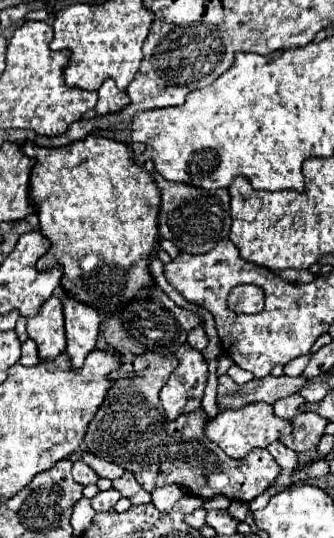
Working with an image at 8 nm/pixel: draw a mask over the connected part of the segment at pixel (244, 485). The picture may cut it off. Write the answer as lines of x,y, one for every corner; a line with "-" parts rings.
173,354
121,356
121,366
111,372
107,396
89,422
83,438
87,452
119,464
123,470
131,470
135,480
147,492
157,486
179,484
191,496
199,496
203,500
221,494
229,500
251,502
275,482
281,474
279,466
275,466
271,454
261,448
251,450
241,460
229,458
217,444
207,440
205,424
201,422
207,420
203,410
181,416
179,420
167,420
159,402
159,390
175,368
177,360

